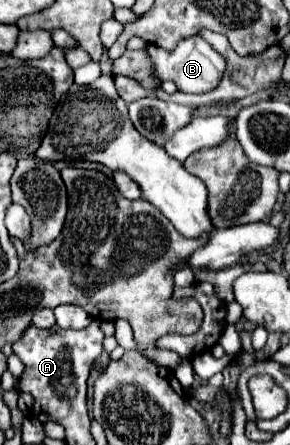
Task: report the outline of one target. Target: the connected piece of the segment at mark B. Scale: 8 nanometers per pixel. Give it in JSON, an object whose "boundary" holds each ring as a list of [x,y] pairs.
{"boundary":[[[195,35],[189,39],[179,41],[175,51],[165,51],[157,45],[147,47],[153,63],[155,63],[155,73],[161,81],[173,81],[181,93],[207,93],[219,85],[225,73],[225,57],[215,51],[203,37]]]}

